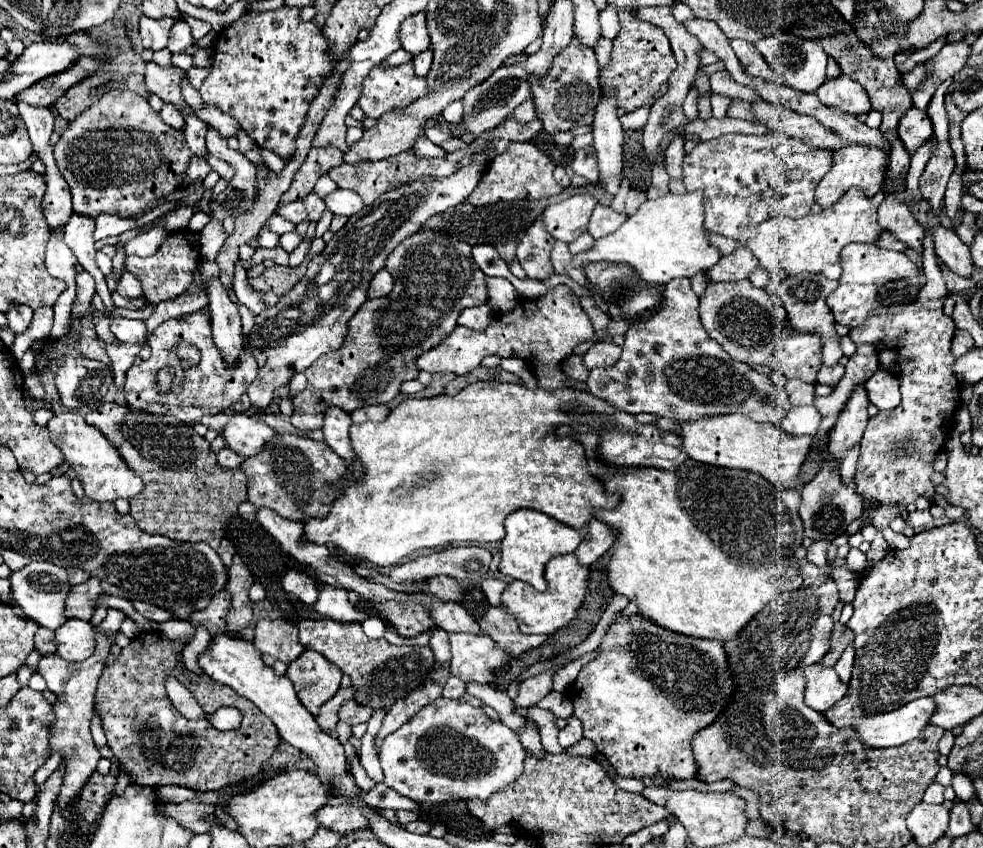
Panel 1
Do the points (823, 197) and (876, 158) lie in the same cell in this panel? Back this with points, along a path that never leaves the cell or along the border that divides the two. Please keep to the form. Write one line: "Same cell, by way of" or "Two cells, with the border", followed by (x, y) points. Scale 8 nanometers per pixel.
Same cell, by way of (844, 172)

